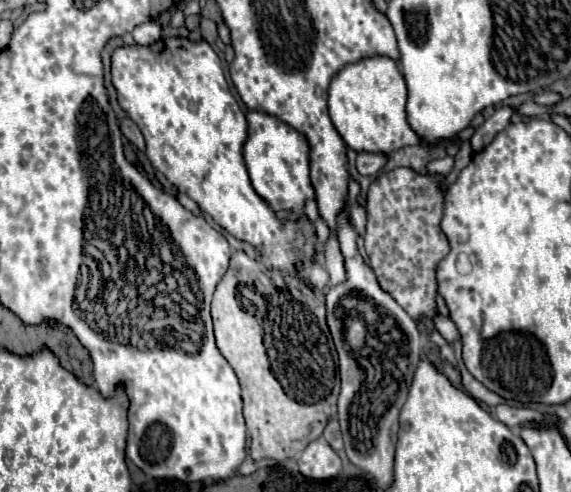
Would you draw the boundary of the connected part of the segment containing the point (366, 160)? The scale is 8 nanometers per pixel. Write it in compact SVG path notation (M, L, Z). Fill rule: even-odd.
M358 153L356 157L356 169L360 175L376 175L384 163L386 163L386 155L384 153Z

